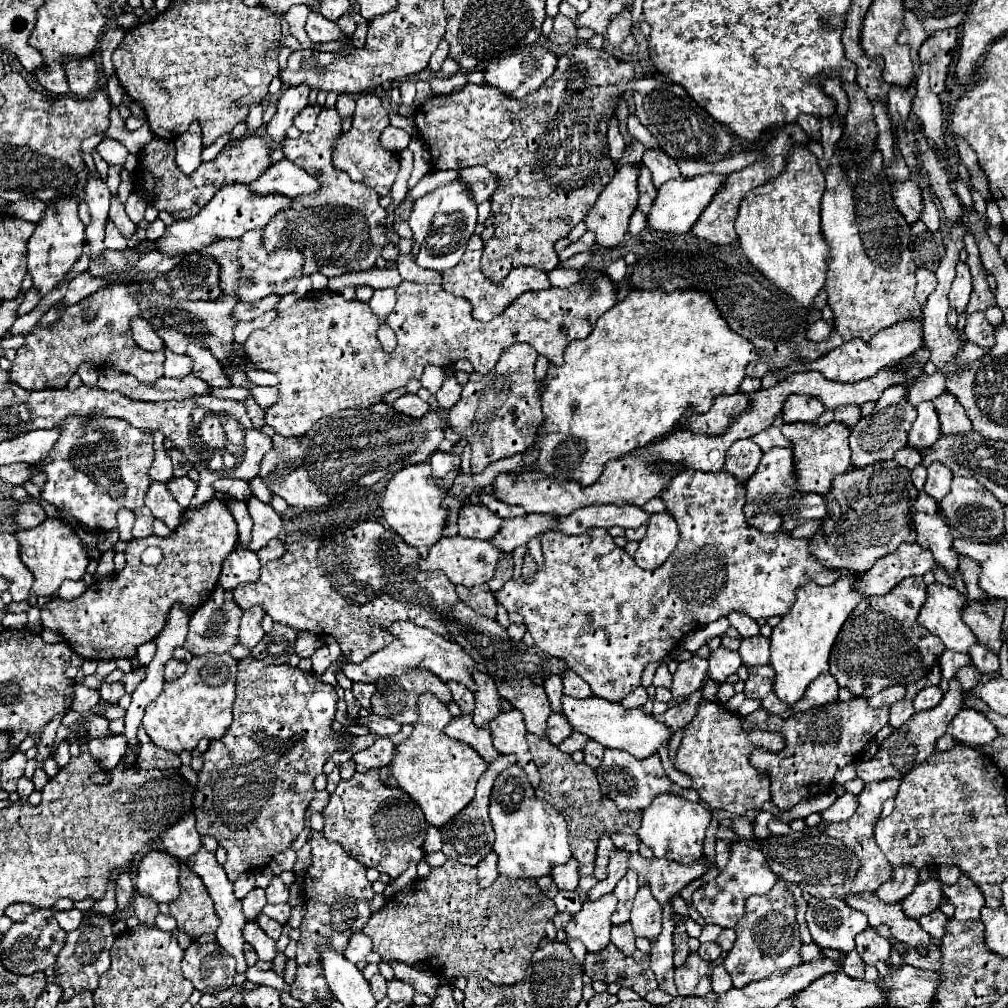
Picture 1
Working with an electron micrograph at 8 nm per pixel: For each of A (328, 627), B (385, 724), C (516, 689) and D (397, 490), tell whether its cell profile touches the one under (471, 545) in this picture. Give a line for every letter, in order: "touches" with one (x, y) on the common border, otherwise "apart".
A: touches (435, 570)
B: apart
C: apart
D: touches (429, 548)

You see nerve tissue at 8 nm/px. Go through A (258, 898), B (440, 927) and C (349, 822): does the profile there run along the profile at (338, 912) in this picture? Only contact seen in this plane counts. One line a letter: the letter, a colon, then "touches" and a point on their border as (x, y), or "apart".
A: apart
B: touches (367, 922)
C: touches (343, 849)

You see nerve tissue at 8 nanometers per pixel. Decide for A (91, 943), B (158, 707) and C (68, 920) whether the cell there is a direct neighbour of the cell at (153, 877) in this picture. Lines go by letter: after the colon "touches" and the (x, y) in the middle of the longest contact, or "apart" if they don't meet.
A: apart
B: apart
C: apart

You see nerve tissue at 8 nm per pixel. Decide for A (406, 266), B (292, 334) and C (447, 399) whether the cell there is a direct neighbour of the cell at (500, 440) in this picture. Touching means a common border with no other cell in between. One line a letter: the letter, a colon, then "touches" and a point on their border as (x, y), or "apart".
A: apart
B: touches (504, 351)
C: touches (457, 400)

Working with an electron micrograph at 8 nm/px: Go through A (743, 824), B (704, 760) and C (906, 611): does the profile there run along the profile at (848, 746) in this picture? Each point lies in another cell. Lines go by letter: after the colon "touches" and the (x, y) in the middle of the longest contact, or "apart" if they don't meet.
A: apart
B: touches (765, 749)
C: touches (861, 697)

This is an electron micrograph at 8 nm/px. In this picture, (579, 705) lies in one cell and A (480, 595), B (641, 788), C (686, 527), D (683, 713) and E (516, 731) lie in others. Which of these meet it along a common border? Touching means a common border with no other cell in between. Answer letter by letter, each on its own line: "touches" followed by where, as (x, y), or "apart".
A: apart
B: touches (630, 753)
C: touches (606, 699)
D: touches (664, 724)
E: apart

